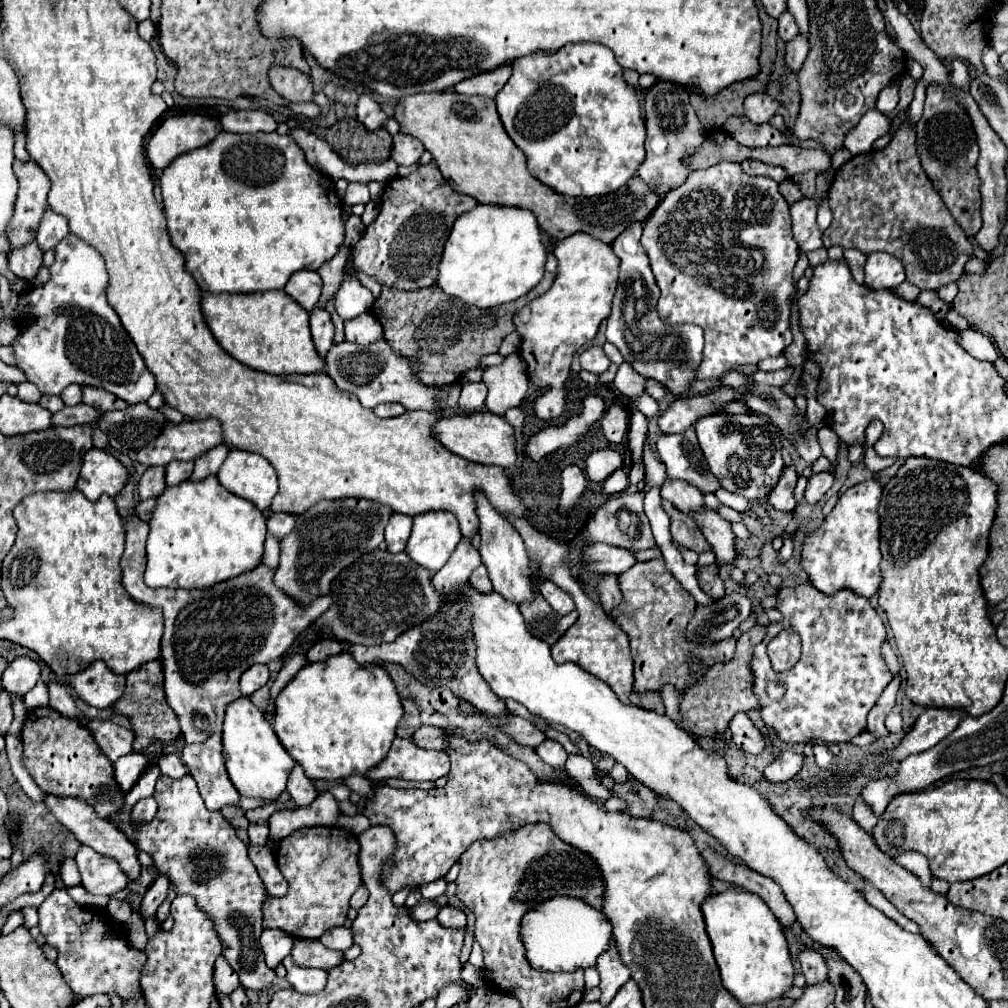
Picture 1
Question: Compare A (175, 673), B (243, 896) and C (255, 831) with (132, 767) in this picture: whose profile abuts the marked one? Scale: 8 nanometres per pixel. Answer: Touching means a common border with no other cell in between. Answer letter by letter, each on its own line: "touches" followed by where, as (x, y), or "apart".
A: apart
B: touches (140, 774)
C: apart

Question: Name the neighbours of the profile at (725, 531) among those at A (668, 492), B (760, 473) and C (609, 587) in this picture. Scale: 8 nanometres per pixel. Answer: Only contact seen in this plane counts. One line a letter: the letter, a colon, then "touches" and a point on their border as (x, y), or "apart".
A: touches (697, 511)
B: apart
C: apart

